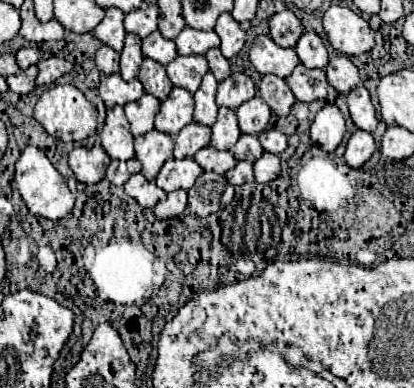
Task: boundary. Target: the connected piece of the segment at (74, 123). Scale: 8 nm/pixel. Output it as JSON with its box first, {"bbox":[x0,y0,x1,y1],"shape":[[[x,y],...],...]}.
{"bbox":[35,84,97,142],"shape":[[[63,84],[63,86],[51,86],[47,88],[37,104],[35,104],[35,120],[51,134],[63,142],[79,142],[89,138],[95,128],[97,128],[97,118],[95,118],[95,106],[83,96],[83,92],[79,88],[75,88],[73,84]]]}

